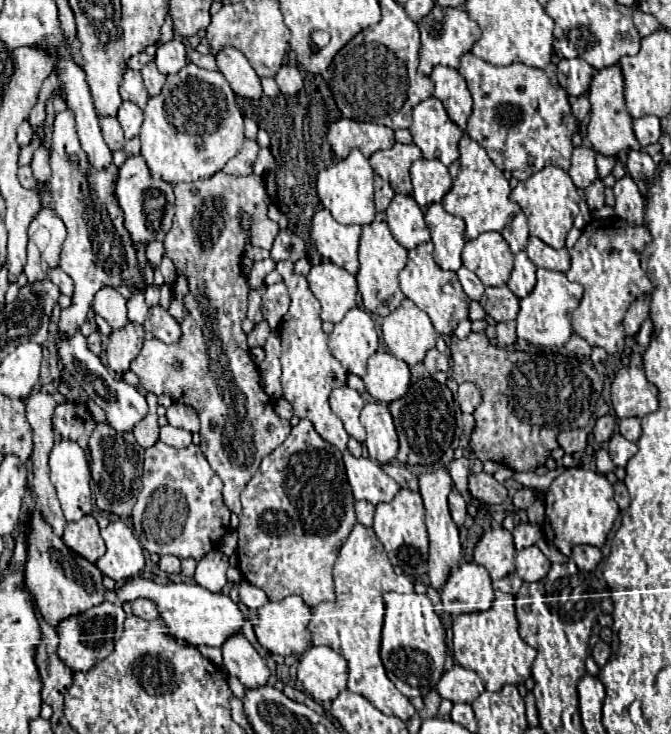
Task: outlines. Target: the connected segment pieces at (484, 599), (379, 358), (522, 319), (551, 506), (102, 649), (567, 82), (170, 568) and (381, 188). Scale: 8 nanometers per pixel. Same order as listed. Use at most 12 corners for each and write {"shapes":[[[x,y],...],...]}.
{"shapes":[[[461,563],[439,595],[443,613],[487,611],[495,597],[487,569]],[[385,349],[363,377],[369,395],[391,403],[409,389],[405,361]],[[537,269],[521,299],[517,337],[563,347],[583,287]],[[565,469],[545,495],[555,545],[603,547],[619,507],[591,469]],[[103,601],[63,619],[57,655],[89,671],[113,651],[123,607]],[[561,59],[559,85],[573,97],[589,91],[593,67],[583,59]],[[173,555],[159,561],[159,569],[169,575],[181,573],[181,563]],[[375,175],[375,207],[385,211],[395,191]]]}

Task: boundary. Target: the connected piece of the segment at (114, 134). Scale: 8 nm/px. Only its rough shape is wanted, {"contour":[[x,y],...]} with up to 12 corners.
{"contour":[[99,117],[105,143],[111,151],[125,145],[117,117]]}

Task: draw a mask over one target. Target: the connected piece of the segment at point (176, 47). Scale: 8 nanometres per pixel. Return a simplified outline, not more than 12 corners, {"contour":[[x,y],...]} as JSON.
{"contour":[[181,39],[157,47],[155,63],[163,75],[187,65]]}

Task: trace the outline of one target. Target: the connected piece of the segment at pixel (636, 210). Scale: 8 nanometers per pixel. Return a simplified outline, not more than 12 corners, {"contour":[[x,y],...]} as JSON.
{"contour":[[629,175],[615,183],[615,215],[643,223],[645,199]]}

